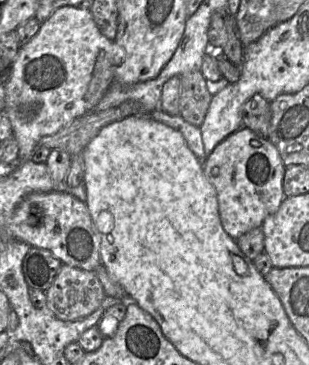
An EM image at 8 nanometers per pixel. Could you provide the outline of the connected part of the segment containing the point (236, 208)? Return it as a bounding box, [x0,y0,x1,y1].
[203,127,285,239]

